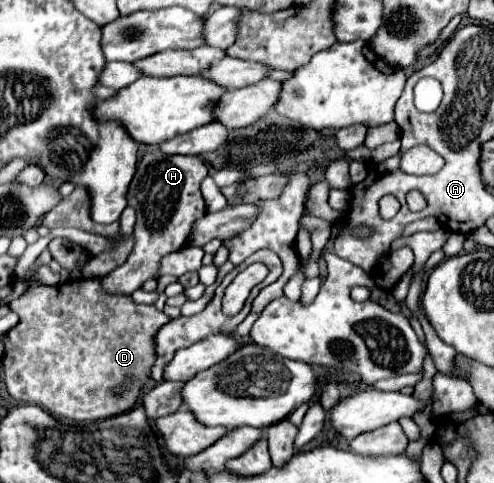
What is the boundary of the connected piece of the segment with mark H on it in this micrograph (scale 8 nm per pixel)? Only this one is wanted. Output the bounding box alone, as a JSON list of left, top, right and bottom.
[101,155,207,295]

